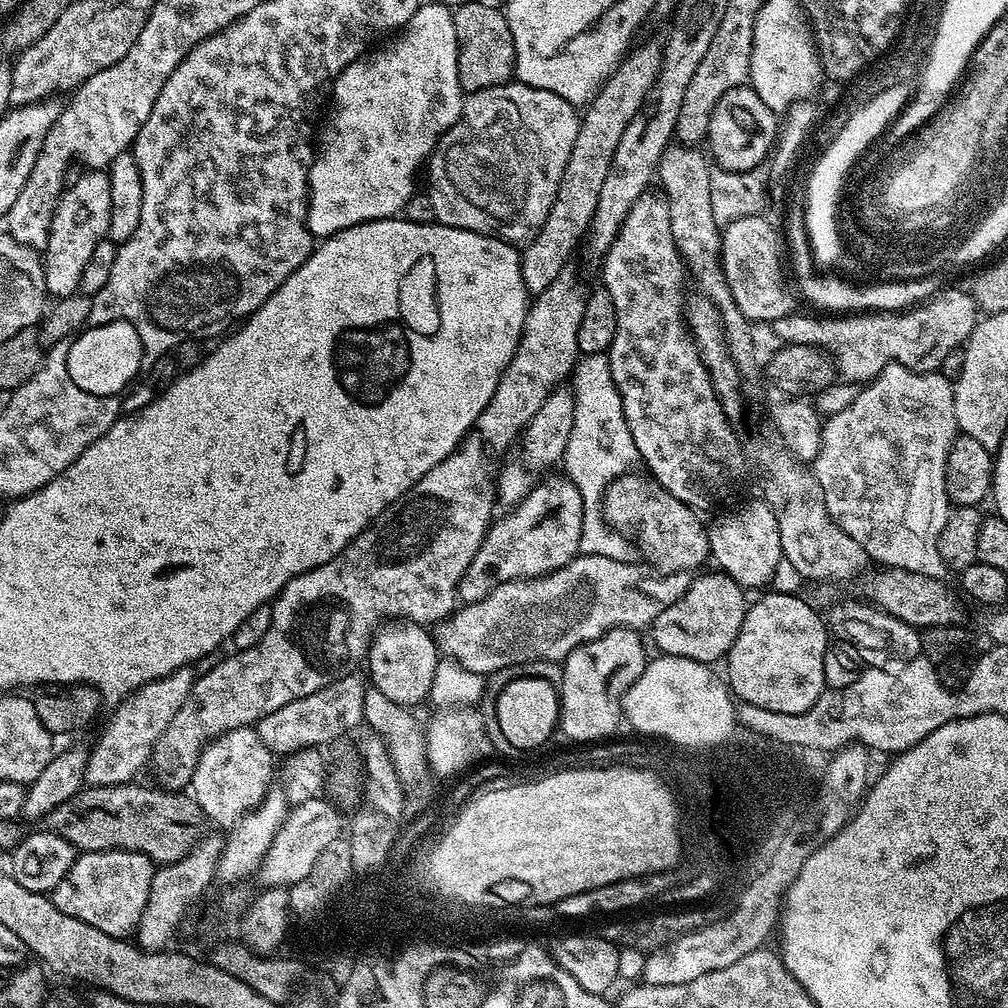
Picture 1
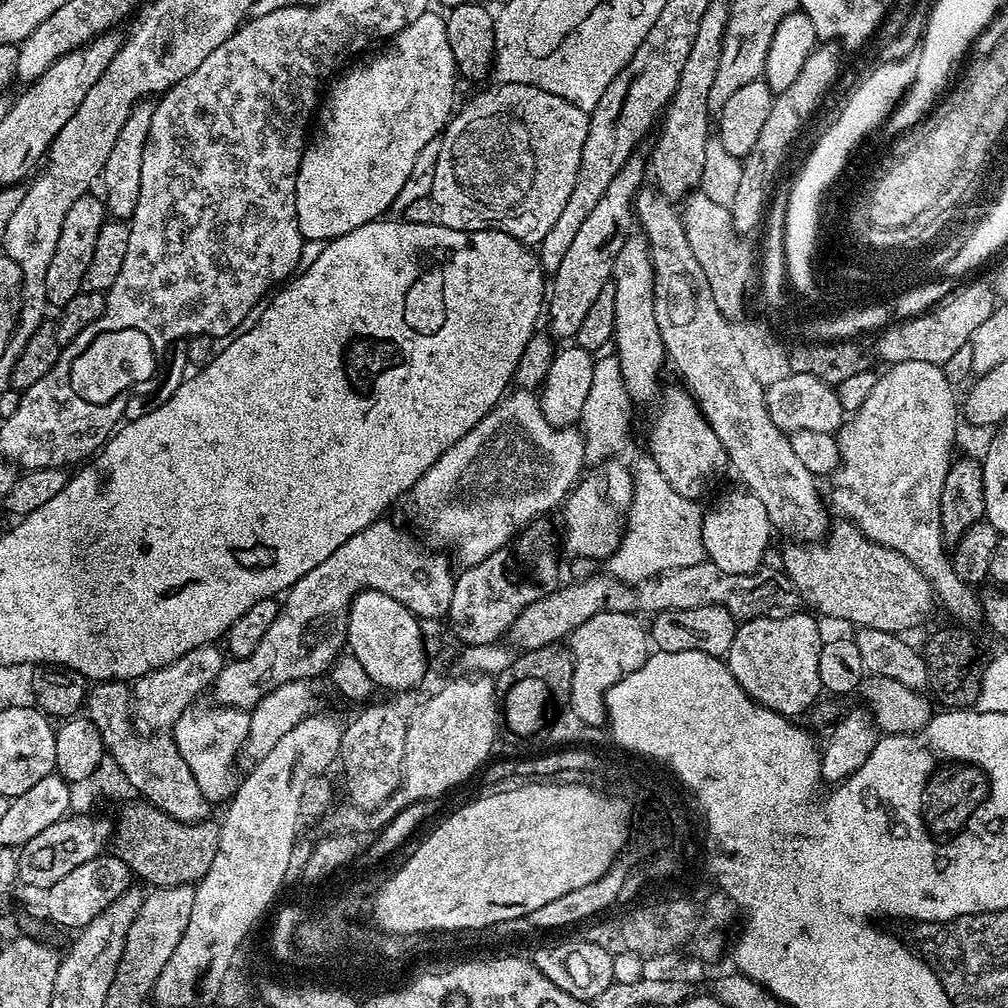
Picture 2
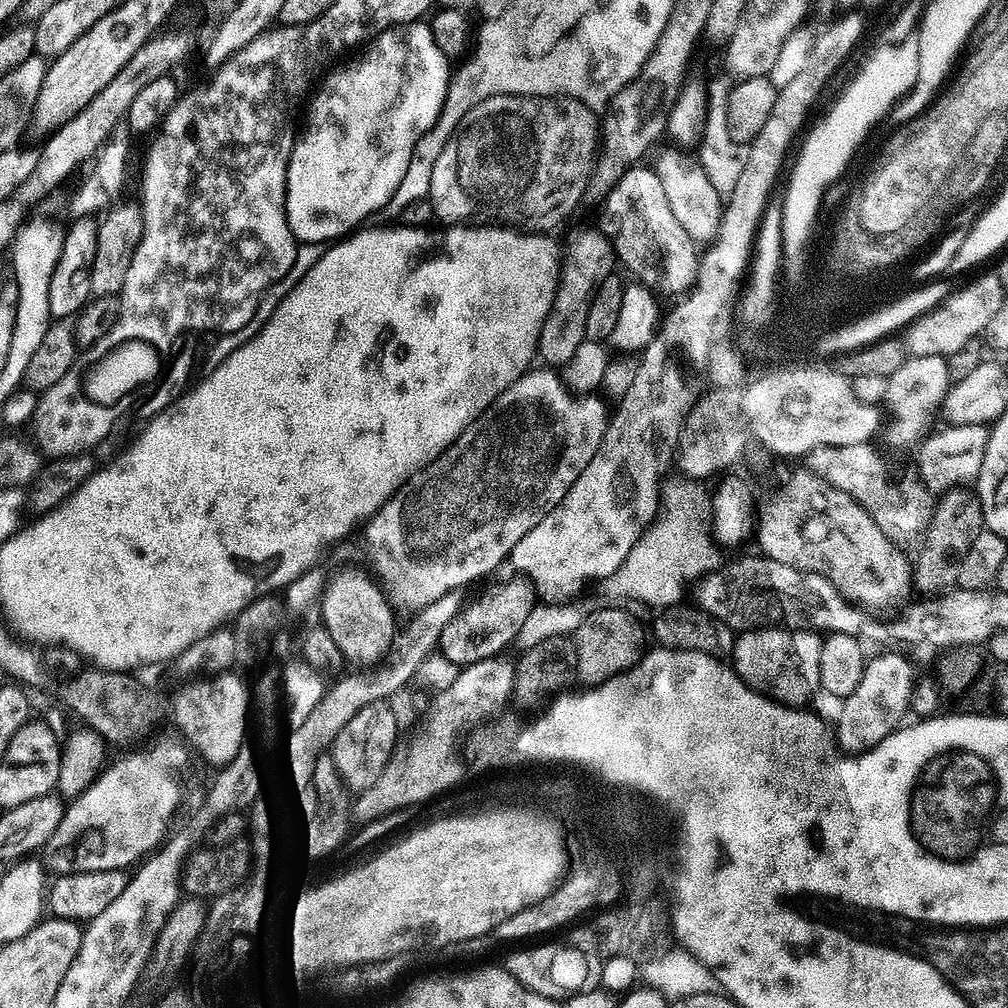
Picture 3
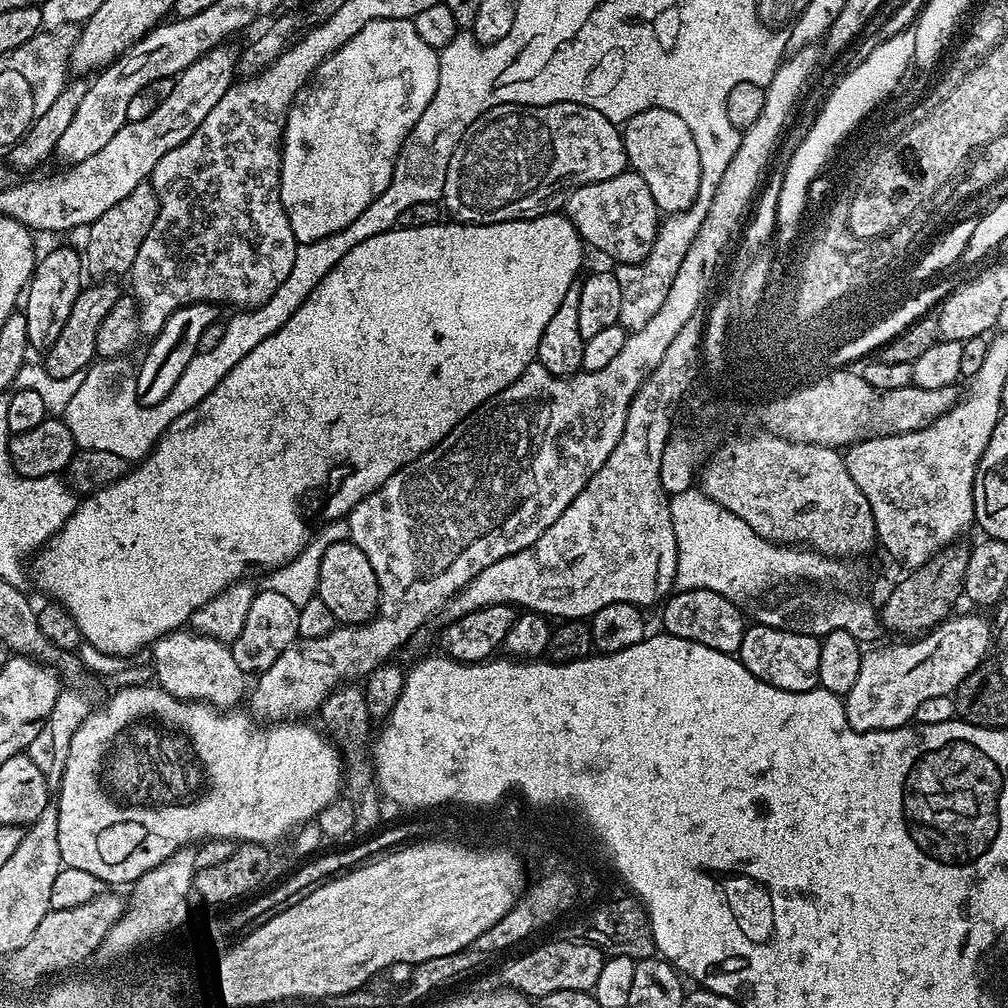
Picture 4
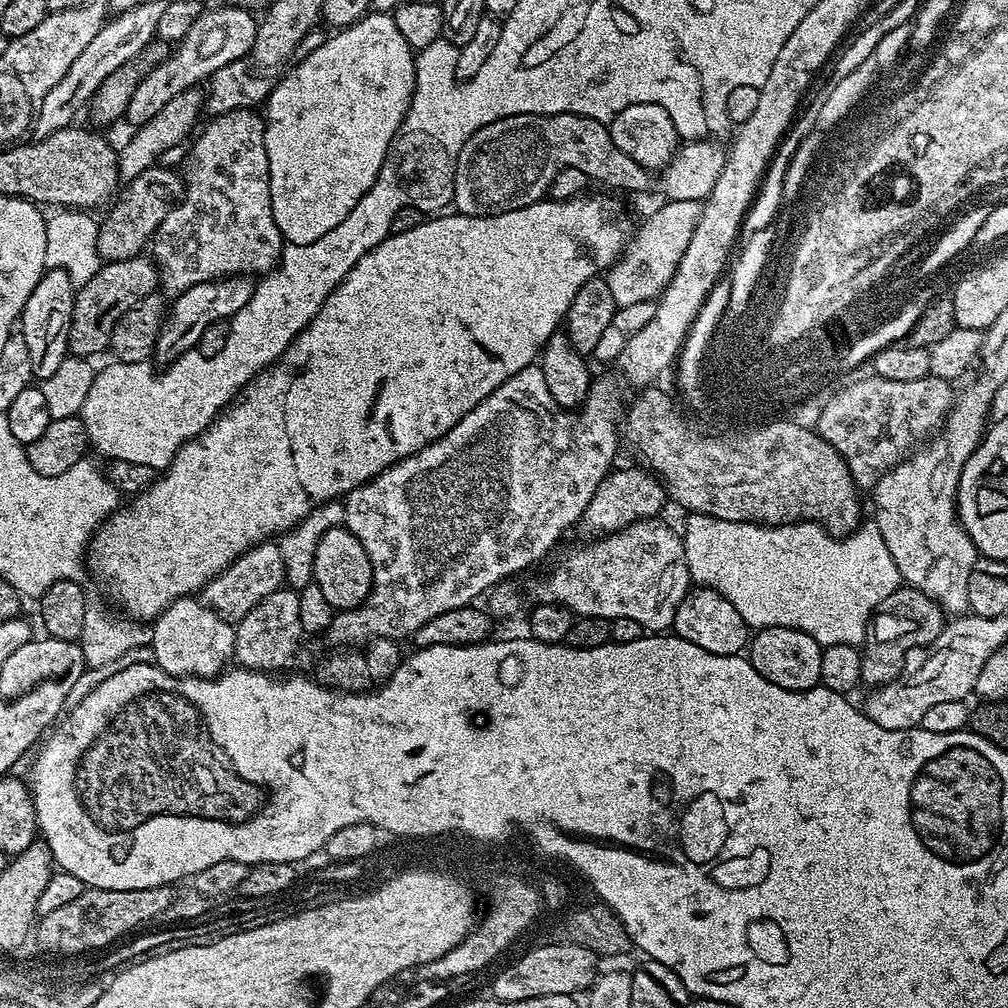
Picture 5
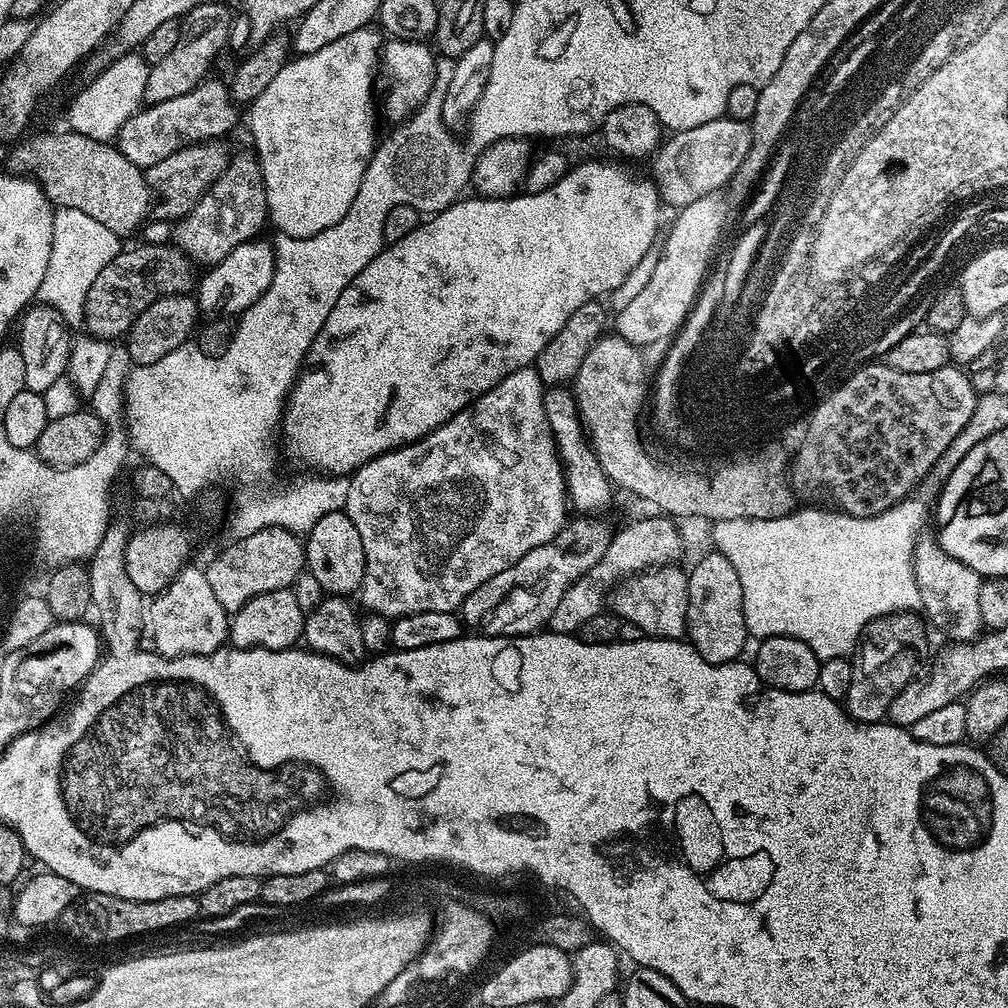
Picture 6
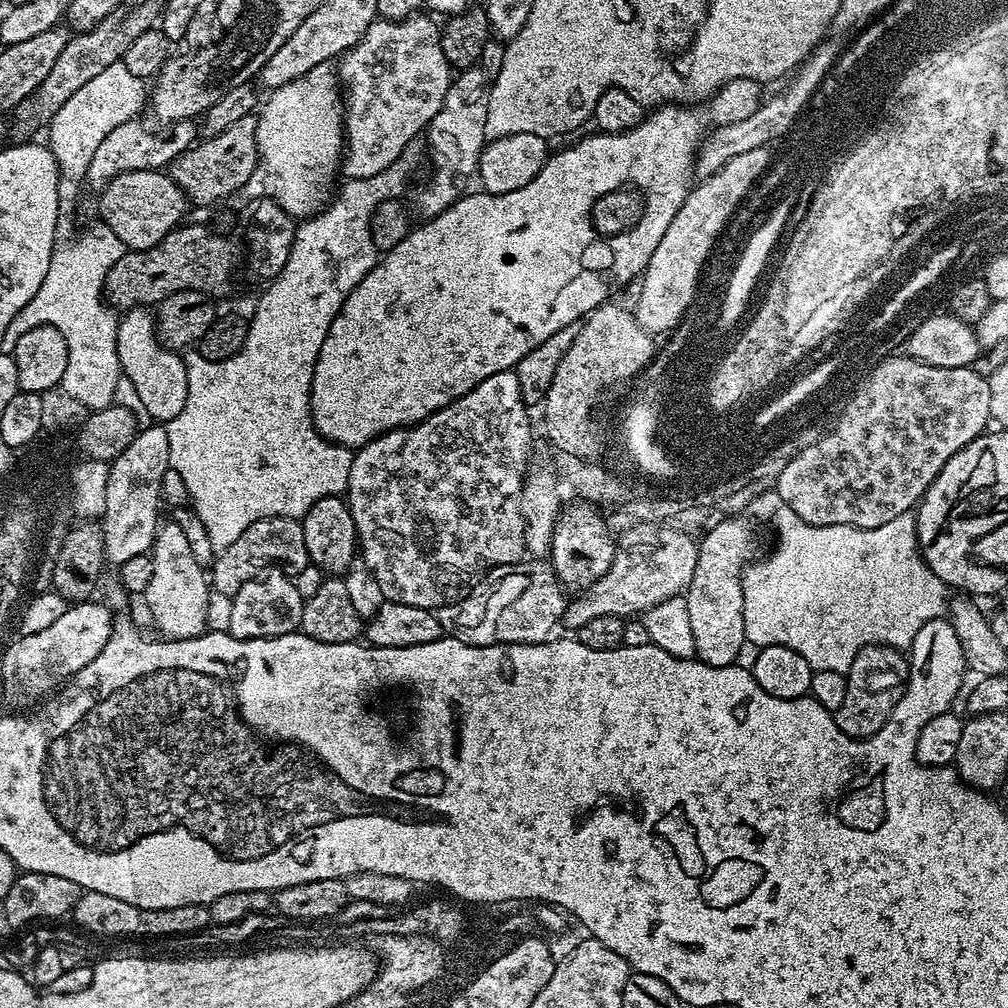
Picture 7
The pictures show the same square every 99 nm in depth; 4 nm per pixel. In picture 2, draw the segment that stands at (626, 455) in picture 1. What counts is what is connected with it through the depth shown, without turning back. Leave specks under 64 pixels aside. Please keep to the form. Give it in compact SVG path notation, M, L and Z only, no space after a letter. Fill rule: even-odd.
M615 354L604 355L601 355L593 366L590 392L578 421L584 438L584 459L588 462L604 462L615 457L618 454L615 452L622 451L628 444L628 427L632 424L634 401L629 396L626 382L622 378L620 359ZM643 454L634 464L634 483L638 499L628 511L624 537L612 555L607 557L607 575L633 586L654 580L663 572L703 564L706 560L702 528L705 513L699 503L670 486L670 482L658 470L651 455Z

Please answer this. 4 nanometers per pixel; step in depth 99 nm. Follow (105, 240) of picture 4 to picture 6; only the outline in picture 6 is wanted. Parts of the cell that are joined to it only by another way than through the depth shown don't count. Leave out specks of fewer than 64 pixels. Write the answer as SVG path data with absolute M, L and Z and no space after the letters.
M223 139L206 140L199 144L191 144L174 154L170 158L162 158L162 162L154 162L154 166L146 169L148 183L158 190L158 203L154 208L154 216L160 220L179 221L185 216L218 182L218 178L228 168L230 151L224 145Z

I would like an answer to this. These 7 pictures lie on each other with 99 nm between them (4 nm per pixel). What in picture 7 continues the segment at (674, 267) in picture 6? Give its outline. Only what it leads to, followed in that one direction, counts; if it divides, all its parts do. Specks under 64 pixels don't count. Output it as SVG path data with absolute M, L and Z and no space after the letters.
M746 150L746 154L738 154L738 158L728 162L715 175L705 177L689 191L642 273L642 293L634 311L636 320L653 336L671 333L680 325L681 313L692 295L697 268L708 252L717 229L724 223L725 217L732 211L733 204L740 199L744 189L748 188L749 181L764 168L764 164L764 152Z

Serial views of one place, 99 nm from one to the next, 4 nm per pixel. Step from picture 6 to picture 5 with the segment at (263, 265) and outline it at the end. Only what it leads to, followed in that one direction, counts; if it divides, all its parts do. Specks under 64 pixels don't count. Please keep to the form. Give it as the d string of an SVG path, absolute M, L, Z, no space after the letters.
M244 274L225 276L222 280L211 280L198 286L190 286L186 291L179 293L173 299L176 300L173 304L171 301L170 313L164 321L164 329L160 331L154 353L155 359L171 362L177 356L193 351L210 324L227 321L234 314L238 314L238 310L242 310L242 306L246 306L246 302L250 302L252 297L254 284L248 280L251 279Z

